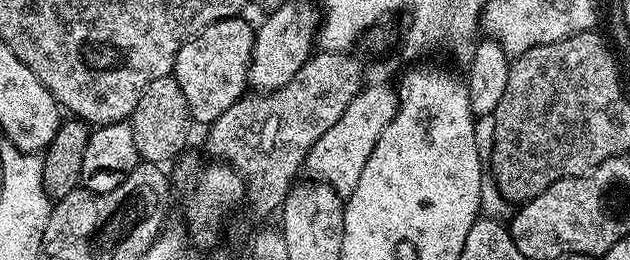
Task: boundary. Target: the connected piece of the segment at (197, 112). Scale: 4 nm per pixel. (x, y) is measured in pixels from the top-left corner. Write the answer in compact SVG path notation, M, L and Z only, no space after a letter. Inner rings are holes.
M232 16L228 20L219 20L206 26L199 34L192 36L180 47L176 55L174 75L178 86L182 86L182 94L186 94L186 106L193 121L198 125L213 124L234 102L238 102L245 95L248 83L248 67L251 64L251 54L254 50L255 31L253 25L248 25L244 18Z

